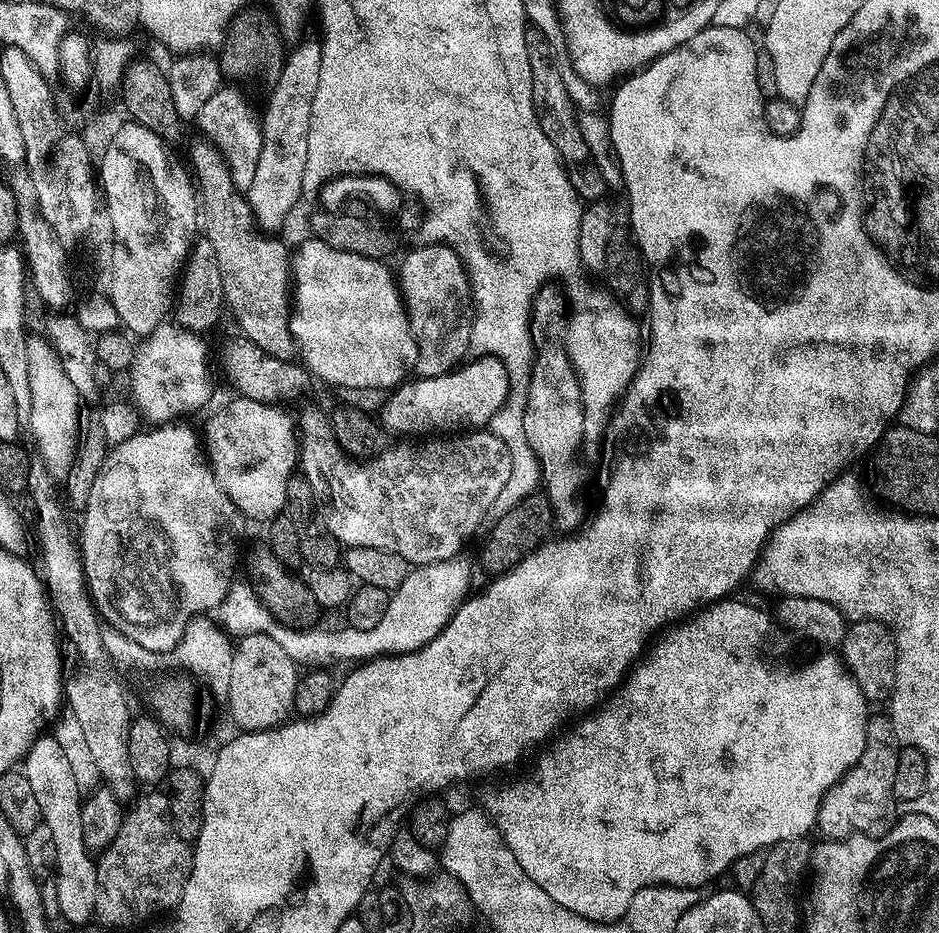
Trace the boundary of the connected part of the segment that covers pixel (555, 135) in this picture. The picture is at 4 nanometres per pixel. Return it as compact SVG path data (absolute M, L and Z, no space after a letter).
M533 26L525 27L524 37L526 38L526 54L530 58L532 101L538 118L538 126L542 126L542 134L546 134L546 138L550 138L550 142L554 142L554 146L565 165L572 166L568 168L568 177L581 201L599 201L606 192L605 182L599 169L595 166L574 168L572 165L588 164L590 157L586 141L582 136L580 116L577 108L572 104L570 94L566 90L566 84L563 82L564 72L556 65L556 60L552 57L553 45L543 36L542 30Z

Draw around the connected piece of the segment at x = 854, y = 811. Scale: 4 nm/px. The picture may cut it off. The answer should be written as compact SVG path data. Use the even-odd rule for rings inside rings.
M873 715L868 721L868 745L866 750L862 754L860 761L852 767L851 770L847 772L844 776L841 776L839 780L836 781L835 786L829 792L825 793L824 797L820 802L820 809L816 815L816 828L818 832L821 832L821 837L827 838L829 840L844 840L848 836L884 836L886 833L892 829L894 821L897 819L898 812L895 812L895 808L898 807L898 801L894 794L894 774L897 773L898 758L901 750L901 742L899 738L894 734L894 726L892 725L891 719L887 715L876 716Z

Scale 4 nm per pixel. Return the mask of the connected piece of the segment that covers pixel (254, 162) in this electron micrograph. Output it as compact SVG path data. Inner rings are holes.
M221 86L214 98L198 110L194 124L201 128L203 135L224 157L224 163L232 175L237 189L246 190L254 182L254 170L258 170L258 154L262 154L261 121L252 113L252 108L235 92L235 87Z

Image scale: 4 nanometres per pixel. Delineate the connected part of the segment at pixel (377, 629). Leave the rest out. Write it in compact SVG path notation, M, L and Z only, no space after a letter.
M458 555L442 562L413 567L408 573L406 582L402 582L402 586L398 586L395 592L389 595L386 614L382 614L382 622L378 622L378 626L374 626L374 630L369 632L347 626L341 627L341 632L331 632L330 629L324 628L325 626L317 626L307 630L303 628L285 628L262 606L260 600L252 595L251 587L244 582L241 582L241 584L233 582L228 585L224 596L214 609L214 614L218 617L222 628L229 637L239 638L250 634L266 634L266 638L274 638L274 642L278 642L278 646L282 646L282 650L286 650L286 654L290 654L290 658L297 666L304 666L304 664L310 664L306 666L328 666L326 664L330 663L332 659L367 662L378 656L402 652L419 652L424 645L429 644L451 622L452 615L459 610L461 604L470 595L468 587L472 584L472 568L464 559L463 555Z

